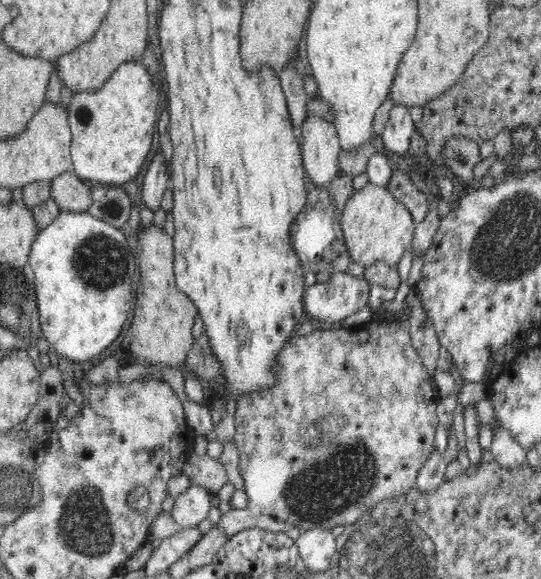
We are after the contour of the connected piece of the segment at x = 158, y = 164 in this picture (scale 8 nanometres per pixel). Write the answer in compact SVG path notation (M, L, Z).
M157 153L143 179L143 204L152 212L161 208L165 191L168 189L167 182L170 181L171 169L167 166L167 160Z

